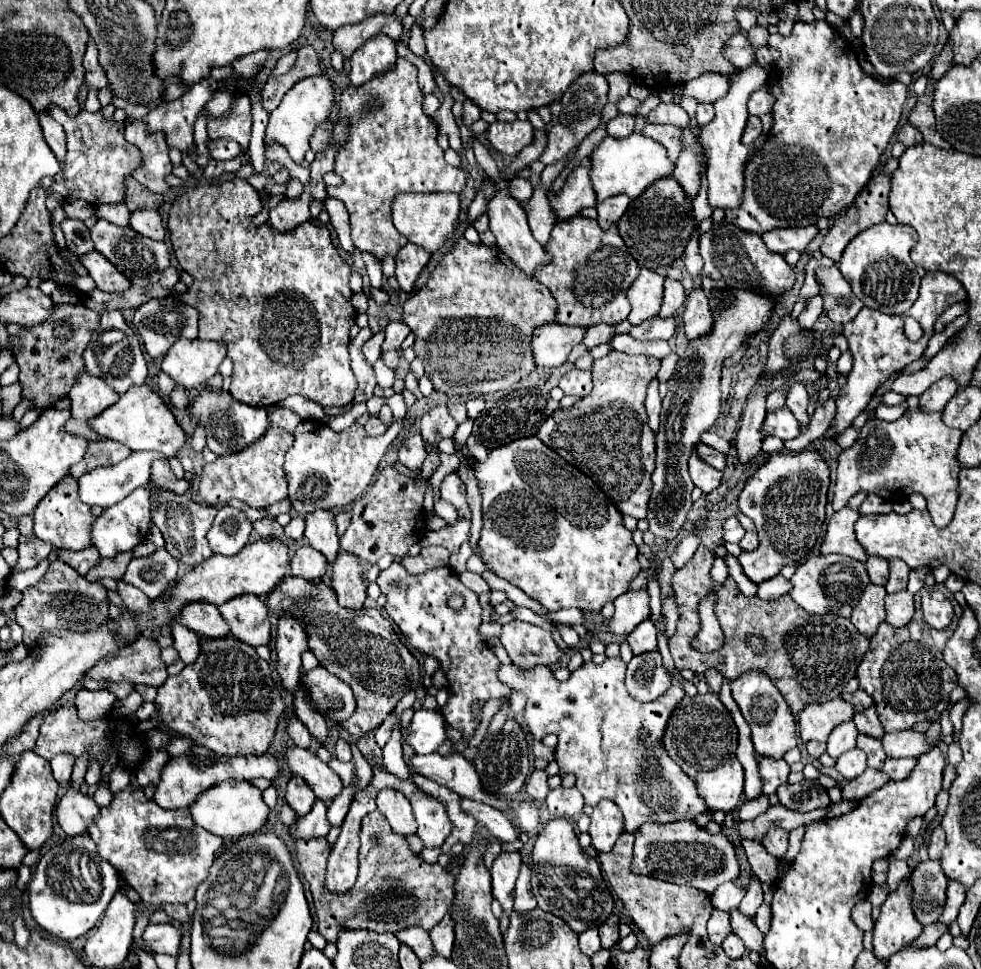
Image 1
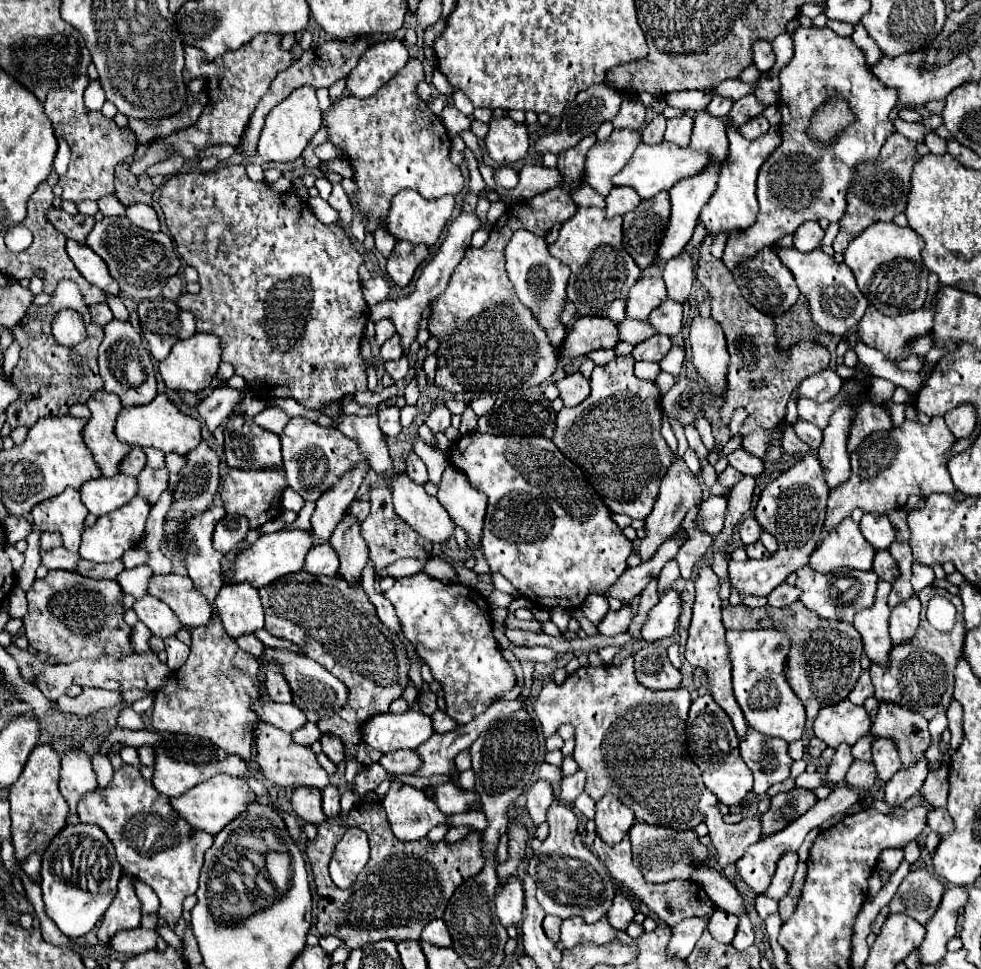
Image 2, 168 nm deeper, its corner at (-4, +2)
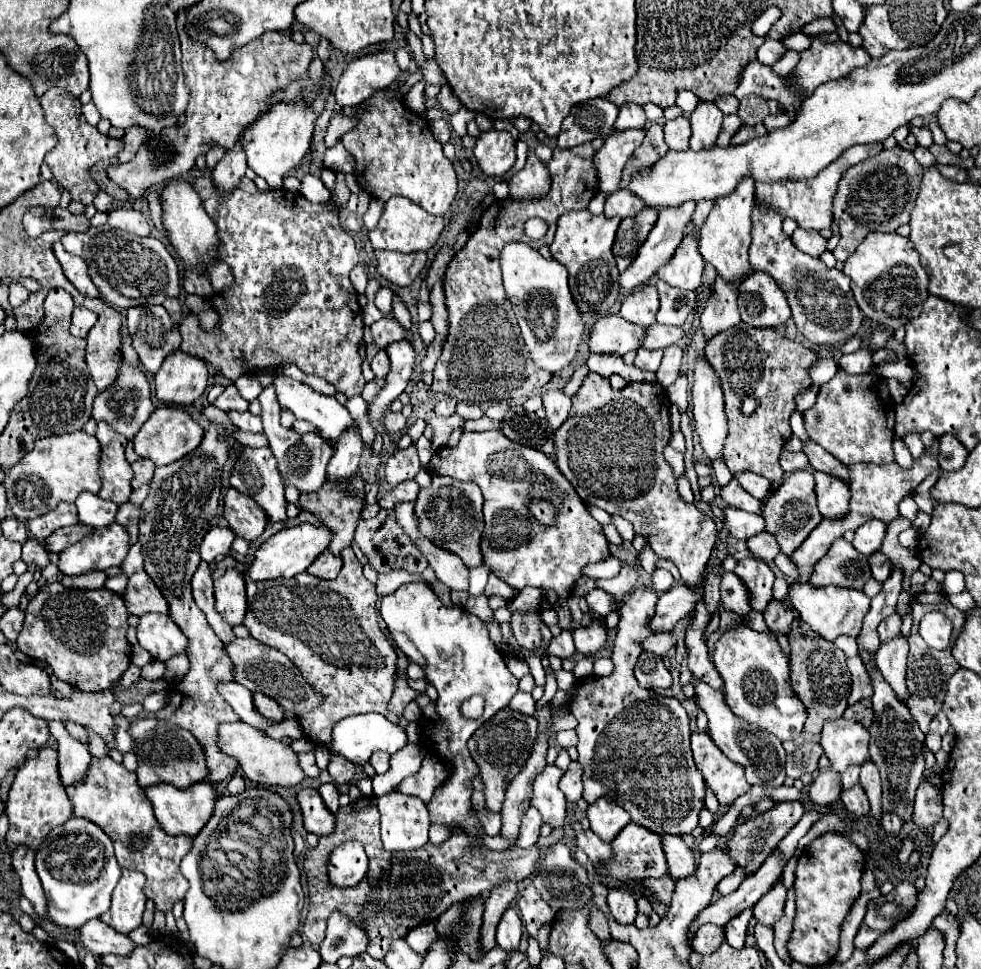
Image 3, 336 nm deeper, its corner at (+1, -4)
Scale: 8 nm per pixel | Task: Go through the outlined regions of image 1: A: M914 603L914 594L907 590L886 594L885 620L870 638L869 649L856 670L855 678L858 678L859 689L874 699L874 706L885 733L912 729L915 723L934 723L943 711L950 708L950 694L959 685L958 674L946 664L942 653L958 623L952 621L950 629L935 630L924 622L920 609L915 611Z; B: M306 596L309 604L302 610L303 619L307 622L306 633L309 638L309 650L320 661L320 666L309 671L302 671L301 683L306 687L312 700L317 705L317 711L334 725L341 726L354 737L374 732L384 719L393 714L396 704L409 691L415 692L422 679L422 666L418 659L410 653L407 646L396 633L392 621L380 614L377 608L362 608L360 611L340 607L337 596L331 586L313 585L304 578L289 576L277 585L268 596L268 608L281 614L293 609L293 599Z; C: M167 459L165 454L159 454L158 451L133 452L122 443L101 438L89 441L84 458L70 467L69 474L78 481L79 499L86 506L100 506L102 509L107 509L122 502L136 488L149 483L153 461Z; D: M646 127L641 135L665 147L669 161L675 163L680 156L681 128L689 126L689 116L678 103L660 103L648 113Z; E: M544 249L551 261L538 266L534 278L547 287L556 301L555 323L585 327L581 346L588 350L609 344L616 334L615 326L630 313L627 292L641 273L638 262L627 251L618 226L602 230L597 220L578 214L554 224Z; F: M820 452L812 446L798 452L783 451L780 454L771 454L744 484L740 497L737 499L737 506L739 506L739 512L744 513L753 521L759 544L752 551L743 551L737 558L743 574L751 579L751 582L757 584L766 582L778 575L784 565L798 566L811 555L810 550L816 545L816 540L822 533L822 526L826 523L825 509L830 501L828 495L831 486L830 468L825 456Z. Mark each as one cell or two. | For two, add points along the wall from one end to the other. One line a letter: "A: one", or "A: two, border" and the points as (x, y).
A: two, border (915, 611), (905, 625), (894, 626), (884, 620)
B: two, border (320, 666), (343, 680), (353, 693), (356, 703), (354, 710), (340, 723)
C: two, border (132, 451), (119, 462), (100, 465), (88, 470), (77, 480)
D: two, border (649, 123), (669, 123), (680, 128)
E: two, border (614, 326), (606, 322), (597, 322), (586, 328)
F: one

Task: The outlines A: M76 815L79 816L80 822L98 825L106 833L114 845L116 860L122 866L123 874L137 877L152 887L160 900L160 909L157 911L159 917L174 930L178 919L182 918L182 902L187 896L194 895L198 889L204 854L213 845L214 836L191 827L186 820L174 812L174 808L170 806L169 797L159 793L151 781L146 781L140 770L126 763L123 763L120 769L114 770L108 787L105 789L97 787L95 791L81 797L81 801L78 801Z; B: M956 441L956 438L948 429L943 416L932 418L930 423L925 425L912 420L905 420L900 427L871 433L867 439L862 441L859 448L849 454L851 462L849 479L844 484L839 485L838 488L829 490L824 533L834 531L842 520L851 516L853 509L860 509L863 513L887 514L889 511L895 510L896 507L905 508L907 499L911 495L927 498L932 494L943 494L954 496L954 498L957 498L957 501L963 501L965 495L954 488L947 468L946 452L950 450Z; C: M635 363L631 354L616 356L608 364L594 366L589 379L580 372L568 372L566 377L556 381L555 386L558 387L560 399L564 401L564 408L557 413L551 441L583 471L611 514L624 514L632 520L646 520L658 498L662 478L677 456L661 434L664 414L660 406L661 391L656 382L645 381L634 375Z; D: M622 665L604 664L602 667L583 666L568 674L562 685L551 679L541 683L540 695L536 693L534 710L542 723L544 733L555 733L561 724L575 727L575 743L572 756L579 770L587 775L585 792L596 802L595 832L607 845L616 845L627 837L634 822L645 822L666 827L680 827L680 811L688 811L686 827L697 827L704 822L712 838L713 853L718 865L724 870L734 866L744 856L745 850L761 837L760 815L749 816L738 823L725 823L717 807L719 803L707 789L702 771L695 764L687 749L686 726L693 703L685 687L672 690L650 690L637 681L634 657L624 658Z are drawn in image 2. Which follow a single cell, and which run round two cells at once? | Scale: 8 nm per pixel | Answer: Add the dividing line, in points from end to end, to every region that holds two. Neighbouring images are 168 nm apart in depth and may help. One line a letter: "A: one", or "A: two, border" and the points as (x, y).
A: one
B: one
C: two, border (589, 379), (590, 392), (587, 397), (578, 404), (564, 407)
D: two, border (597, 802), (604, 794), (614, 794), (631, 810), (635, 821)

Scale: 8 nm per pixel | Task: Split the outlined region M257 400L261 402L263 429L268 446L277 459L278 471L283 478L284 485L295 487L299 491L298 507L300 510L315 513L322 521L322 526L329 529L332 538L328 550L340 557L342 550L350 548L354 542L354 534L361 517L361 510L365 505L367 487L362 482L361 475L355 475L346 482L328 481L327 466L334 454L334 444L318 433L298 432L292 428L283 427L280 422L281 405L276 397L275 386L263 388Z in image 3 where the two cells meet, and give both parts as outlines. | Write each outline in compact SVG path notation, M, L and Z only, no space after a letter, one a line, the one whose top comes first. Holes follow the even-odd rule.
M269 385L263 388L257 400L261 402L262 414L260 417L263 422L264 434L268 439L270 451L277 459L278 471L283 478L284 485L295 487L299 494L321 490L321 487L324 487L325 482L328 481L326 469L333 458L334 444L318 433L302 434L292 428L283 427L280 422L282 408L276 397L275 386Z
M355 475L346 482L327 481L321 490L311 493L302 493L299 498L298 507L300 510L315 513L322 521L322 526L329 529L332 538L328 550L340 557L342 550L350 548L354 542L354 534L361 517L361 510L365 505L367 487L362 482L361 475Z

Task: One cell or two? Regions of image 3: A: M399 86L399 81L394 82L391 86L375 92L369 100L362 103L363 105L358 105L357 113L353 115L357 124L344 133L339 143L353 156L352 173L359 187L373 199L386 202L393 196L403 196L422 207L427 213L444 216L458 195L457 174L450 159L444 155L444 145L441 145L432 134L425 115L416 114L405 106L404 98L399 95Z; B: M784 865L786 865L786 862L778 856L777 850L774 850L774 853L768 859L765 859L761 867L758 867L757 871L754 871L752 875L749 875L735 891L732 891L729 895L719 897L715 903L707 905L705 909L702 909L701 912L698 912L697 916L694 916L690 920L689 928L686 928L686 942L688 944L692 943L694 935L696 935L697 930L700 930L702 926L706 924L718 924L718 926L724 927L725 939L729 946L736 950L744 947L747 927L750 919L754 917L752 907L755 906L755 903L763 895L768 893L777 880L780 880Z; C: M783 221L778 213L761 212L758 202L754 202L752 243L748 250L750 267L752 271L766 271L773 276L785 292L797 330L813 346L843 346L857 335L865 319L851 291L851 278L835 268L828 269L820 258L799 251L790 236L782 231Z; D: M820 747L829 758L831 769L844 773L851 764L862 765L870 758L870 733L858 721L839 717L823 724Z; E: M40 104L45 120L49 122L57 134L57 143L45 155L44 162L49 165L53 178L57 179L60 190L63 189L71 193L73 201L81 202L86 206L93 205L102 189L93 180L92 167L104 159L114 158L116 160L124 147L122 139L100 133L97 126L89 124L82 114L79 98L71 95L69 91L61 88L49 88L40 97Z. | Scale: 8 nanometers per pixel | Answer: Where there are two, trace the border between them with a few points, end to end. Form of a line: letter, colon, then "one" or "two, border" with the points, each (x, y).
A: one
B: two, border (751, 910), (743, 909), (723, 926)
C: one
D: one
E: one

